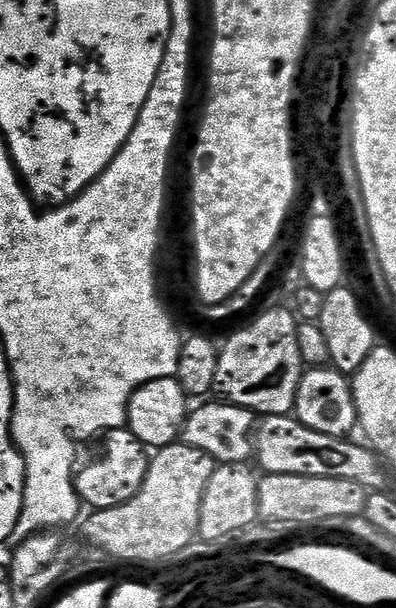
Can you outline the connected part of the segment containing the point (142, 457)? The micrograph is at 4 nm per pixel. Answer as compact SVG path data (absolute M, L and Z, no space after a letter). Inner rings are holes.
M127 429L110 431L103 436L104 452L100 459L93 461L89 467L81 466L74 478L76 480L76 492L80 495L89 508L101 511L110 509L114 505L122 505L130 501L142 489L148 472L148 461L150 458L149 448L134 437L134 433Z

